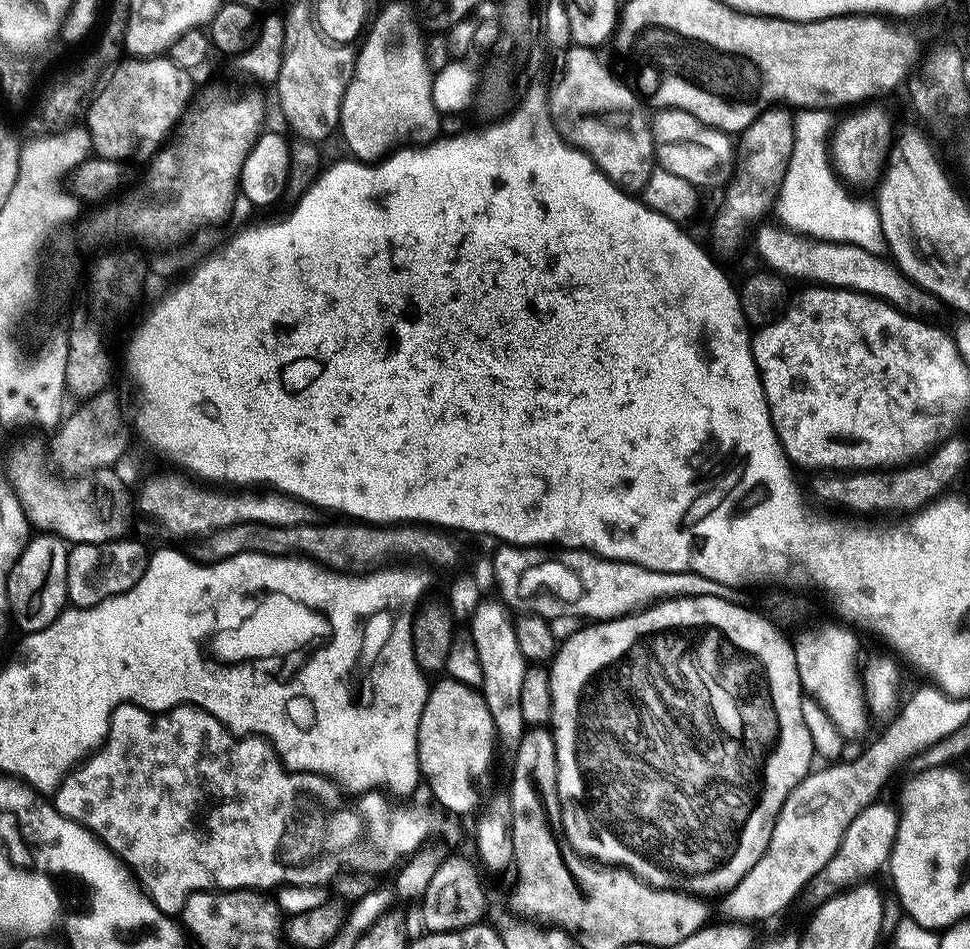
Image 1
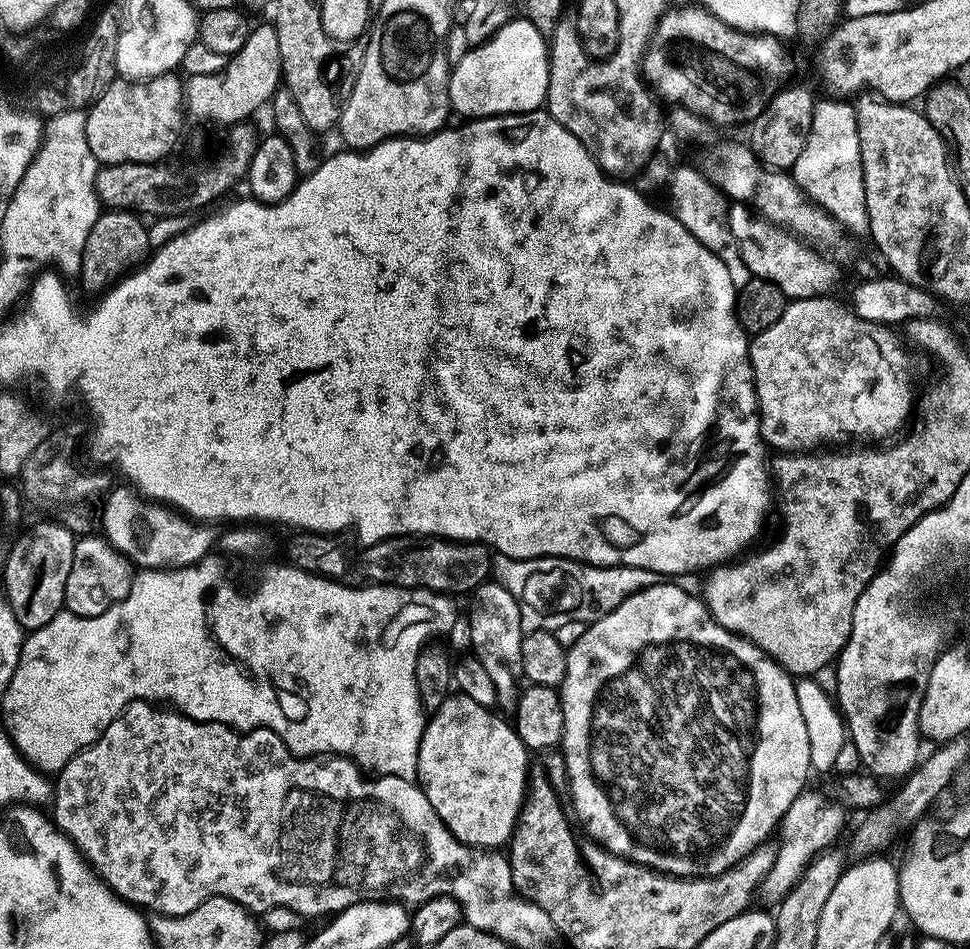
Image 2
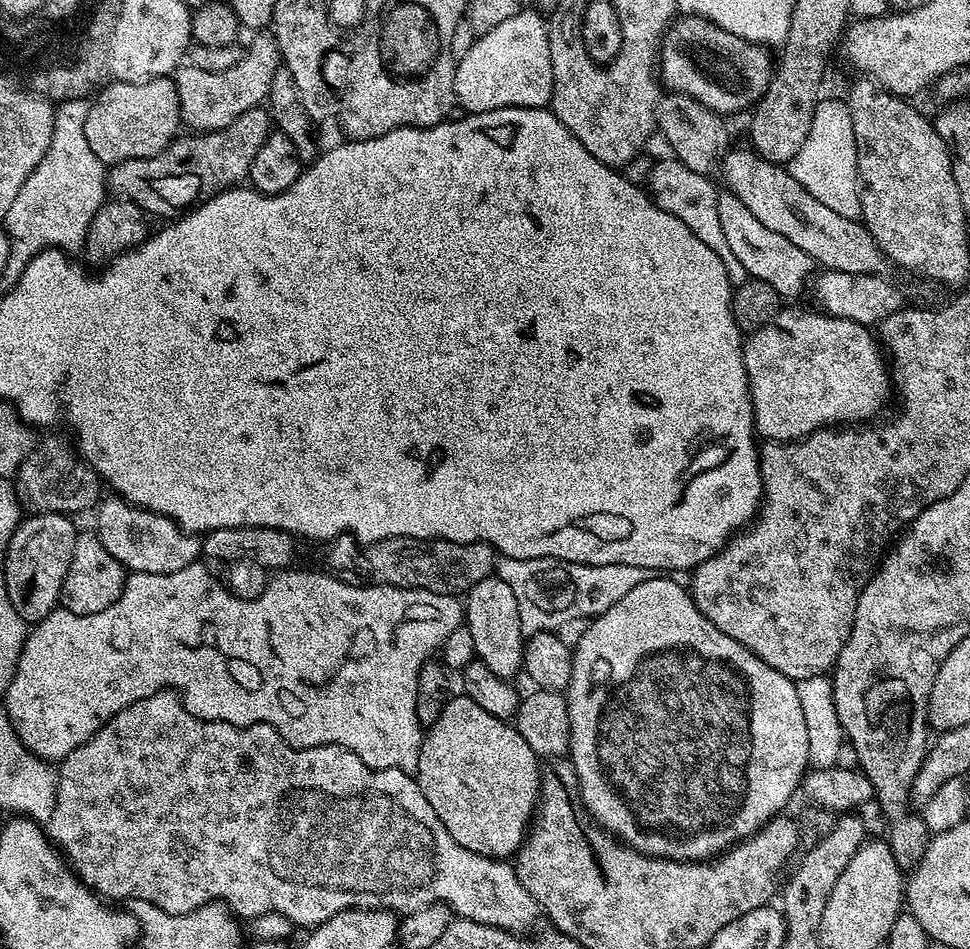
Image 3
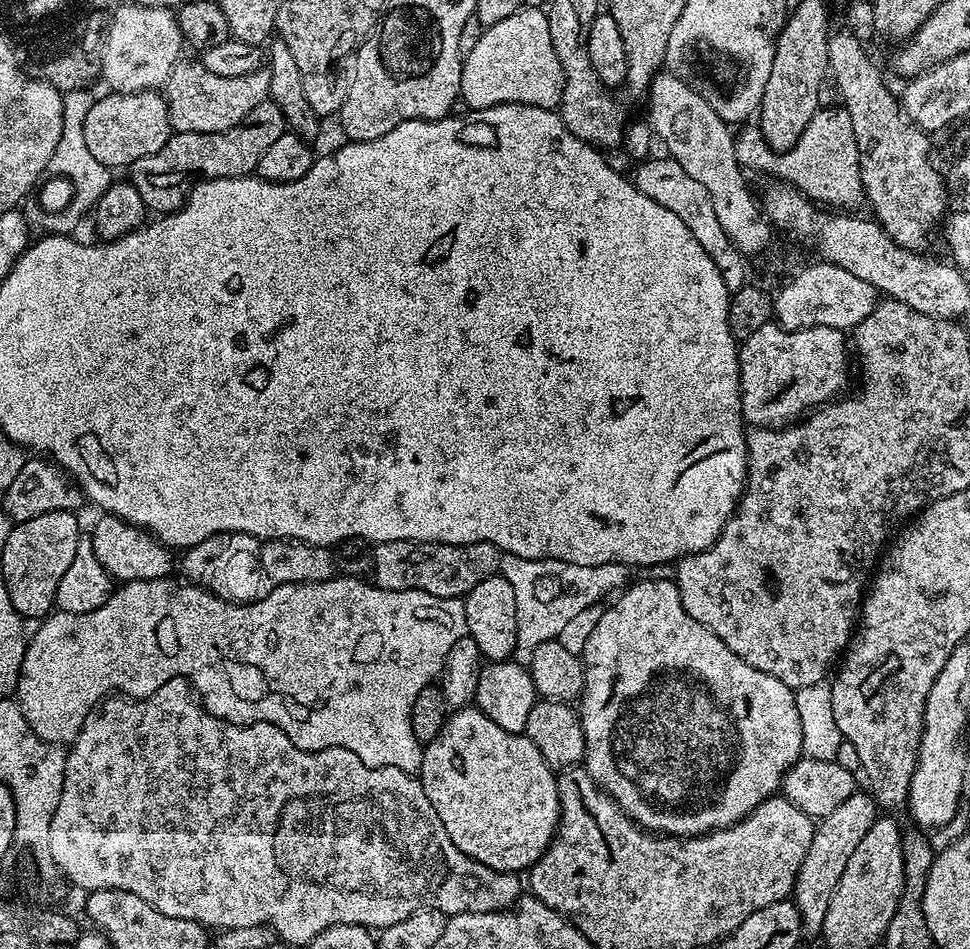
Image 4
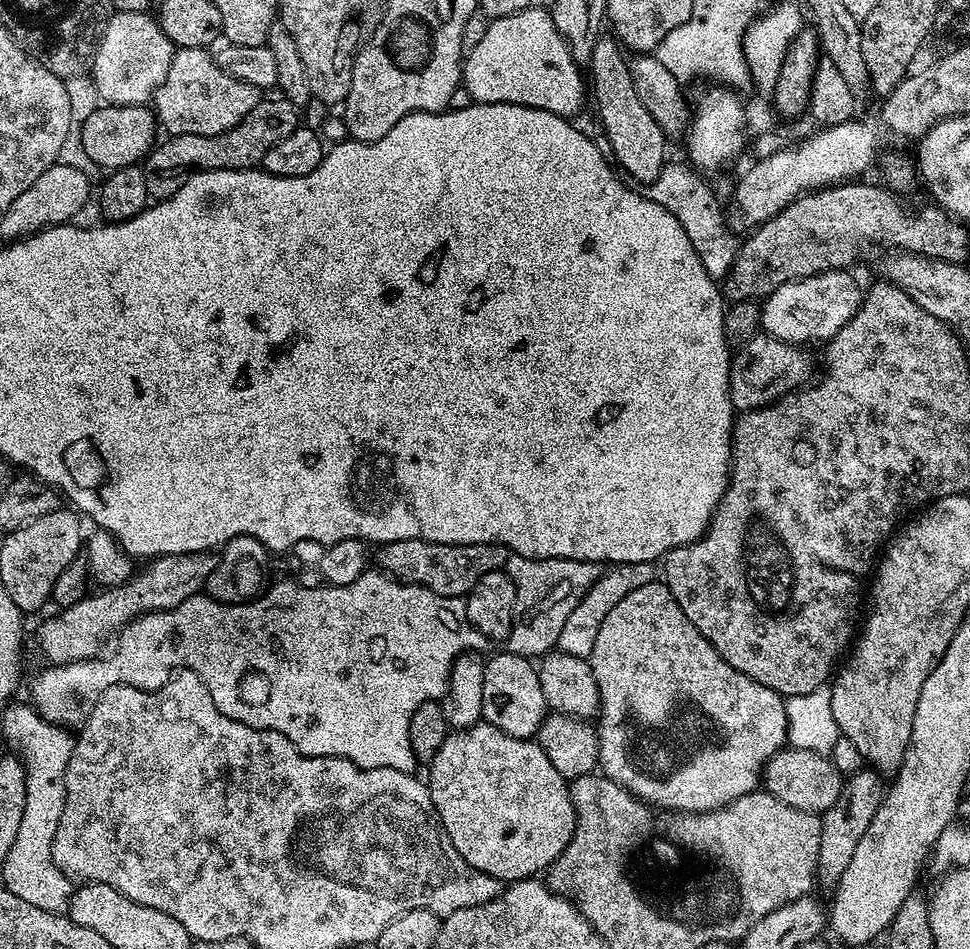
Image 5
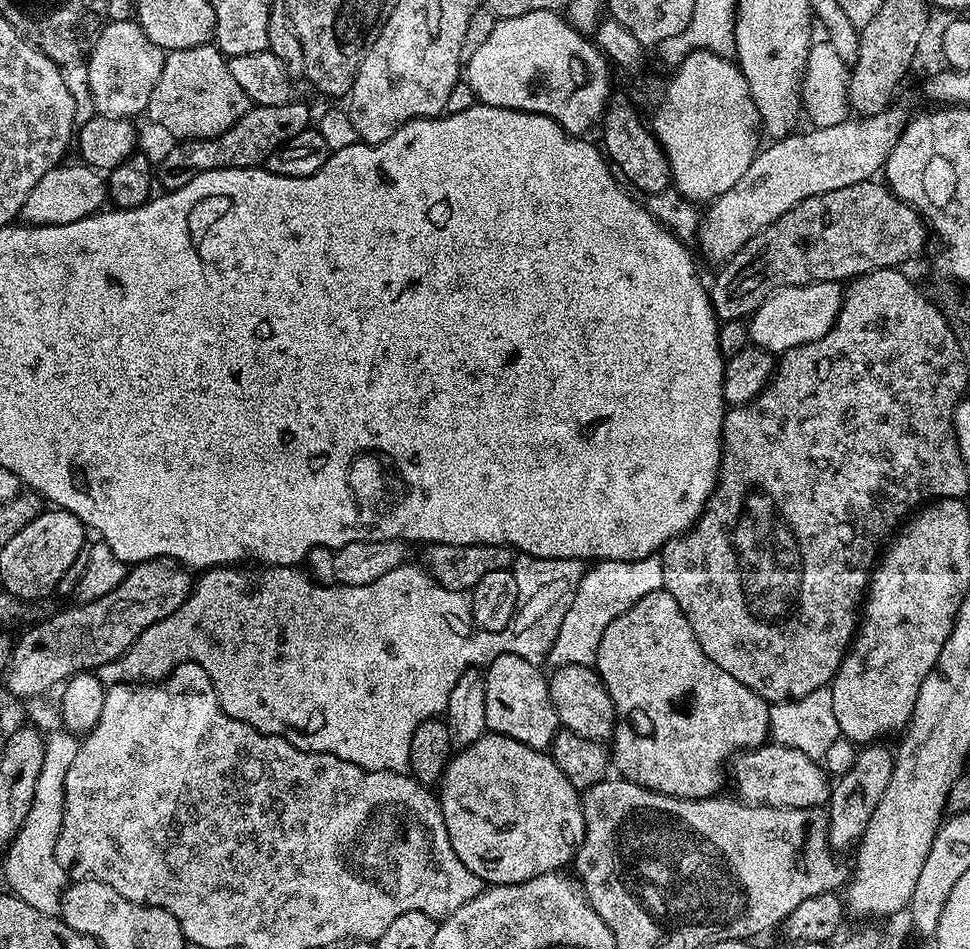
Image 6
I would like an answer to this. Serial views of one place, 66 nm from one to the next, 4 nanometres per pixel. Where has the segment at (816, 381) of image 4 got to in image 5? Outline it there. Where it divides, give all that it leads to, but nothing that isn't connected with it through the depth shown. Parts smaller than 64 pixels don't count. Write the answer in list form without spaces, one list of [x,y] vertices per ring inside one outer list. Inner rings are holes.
[[[758,334],[746,342],[732,357],[730,370],[730,398],[733,409],[748,412],[751,408],[765,408],[782,396],[805,387],[812,376],[812,360],[803,347],[787,344],[767,334]]]

